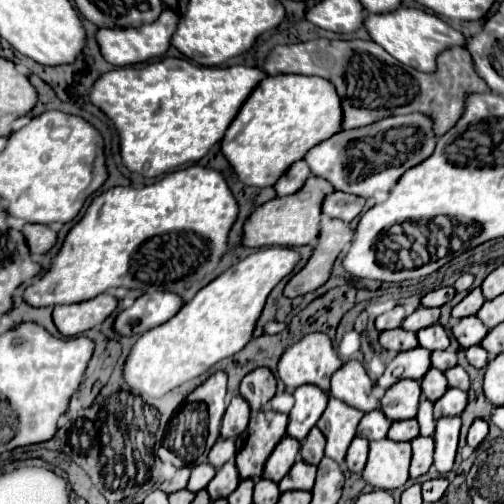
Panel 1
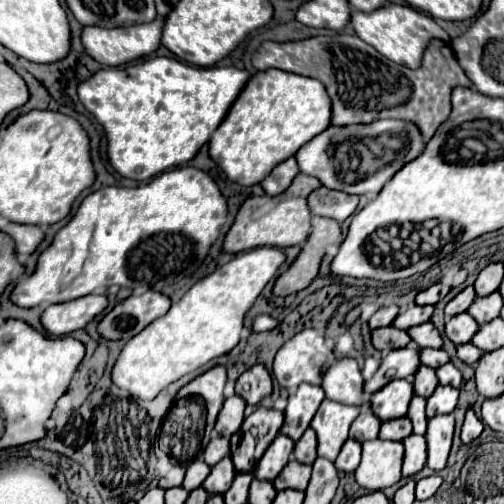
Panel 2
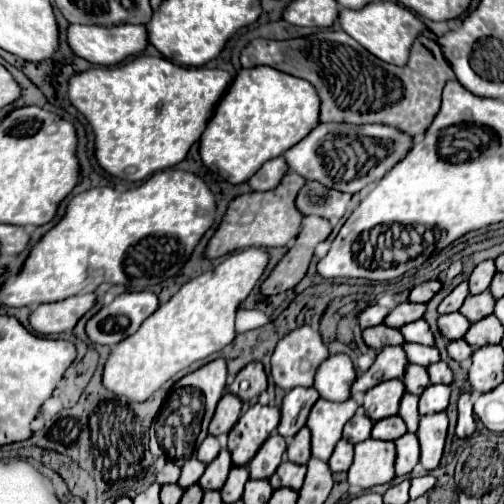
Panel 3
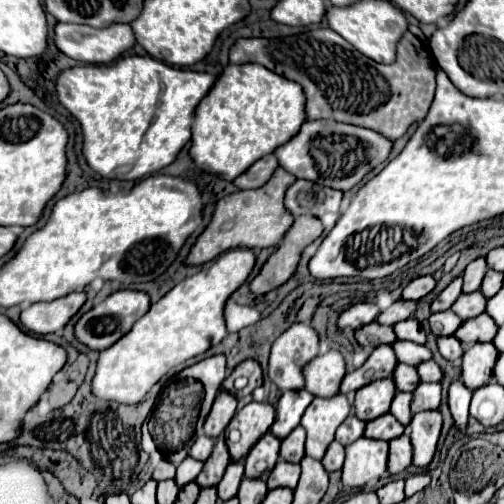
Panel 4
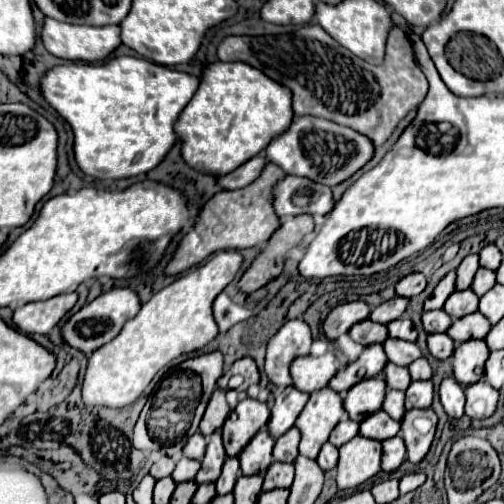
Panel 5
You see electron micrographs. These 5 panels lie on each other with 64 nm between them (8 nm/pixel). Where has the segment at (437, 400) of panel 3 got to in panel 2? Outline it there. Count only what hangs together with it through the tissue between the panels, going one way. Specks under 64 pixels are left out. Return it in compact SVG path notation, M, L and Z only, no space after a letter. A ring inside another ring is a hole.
M440 386L432 396L426 400L426 416L436 416L436 414L450 414L456 406L458 400L458 388L452 386Z

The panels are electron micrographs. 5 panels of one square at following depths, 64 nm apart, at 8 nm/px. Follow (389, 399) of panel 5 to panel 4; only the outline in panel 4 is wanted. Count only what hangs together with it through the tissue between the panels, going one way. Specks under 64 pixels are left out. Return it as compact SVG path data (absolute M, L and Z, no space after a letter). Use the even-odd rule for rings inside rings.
M396 392L396 396L392 398L392 408L390 408L390 414L396 416L396 420L400 420L400 424L408 426L410 422L410 400L412 400L412 394L404 394L404 392Z

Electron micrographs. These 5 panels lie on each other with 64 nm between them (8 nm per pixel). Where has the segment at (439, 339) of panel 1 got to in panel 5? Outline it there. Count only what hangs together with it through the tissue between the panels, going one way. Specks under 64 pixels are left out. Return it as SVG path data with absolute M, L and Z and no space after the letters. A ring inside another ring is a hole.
M406 316L388 322L386 328L388 328L390 338L400 338L400 340L410 340L410 342L416 340L416 330L412 326L412 320L406 318Z

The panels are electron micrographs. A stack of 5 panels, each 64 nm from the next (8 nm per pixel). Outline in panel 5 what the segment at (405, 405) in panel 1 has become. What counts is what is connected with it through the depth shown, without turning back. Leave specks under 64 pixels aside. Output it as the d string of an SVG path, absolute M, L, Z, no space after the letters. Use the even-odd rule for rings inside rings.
M380 376L356 382L356 386L352 386L344 396L346 414L352 420L362 422L368 414L382 408L384 392L386 392L386 382Z

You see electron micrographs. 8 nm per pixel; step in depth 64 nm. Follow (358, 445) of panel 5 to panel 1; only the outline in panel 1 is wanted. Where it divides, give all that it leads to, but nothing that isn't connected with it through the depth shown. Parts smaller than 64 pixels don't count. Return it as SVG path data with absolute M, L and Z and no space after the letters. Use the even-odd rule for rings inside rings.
M370 442L368 460L360 476L366 480L366 484L380 490L398 488L408 480L410 456L410 442Z

